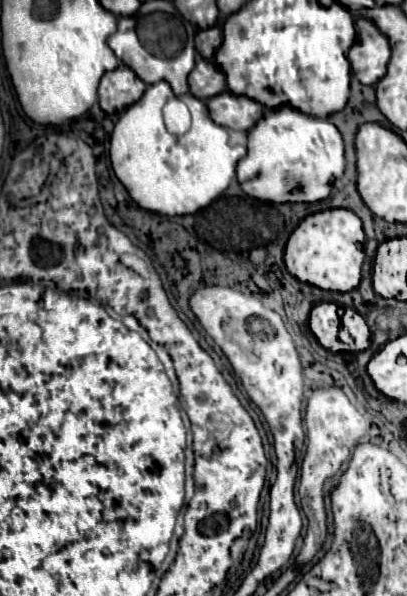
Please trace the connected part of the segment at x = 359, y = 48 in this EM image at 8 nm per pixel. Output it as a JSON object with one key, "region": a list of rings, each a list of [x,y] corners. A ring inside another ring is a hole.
{"region":[[[359,16],[355,20],[355,26],[357,26],[357,40],[347,52],[351,70],[361,80],[361,84],[375,84],[387,72],[387,62],[391,58],[389,40],[365,16]]]}

